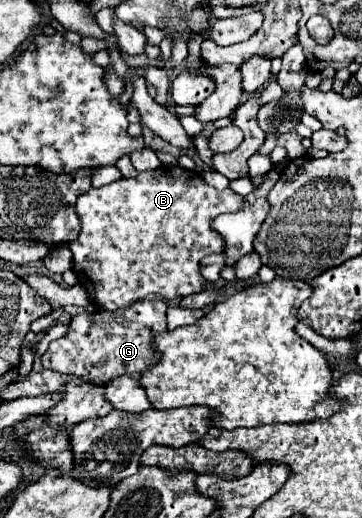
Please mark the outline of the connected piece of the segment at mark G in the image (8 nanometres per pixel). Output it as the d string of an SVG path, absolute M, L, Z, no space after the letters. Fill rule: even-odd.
M145 298L113 313L83 311L71 319L65 337L49 343L41 363L45 369L77 375L103 385L125 373L143 373L145 369L153 367L157 359L161 359L153 349L153 339L155 333L167 330L166 309L166 304L159 298Z

